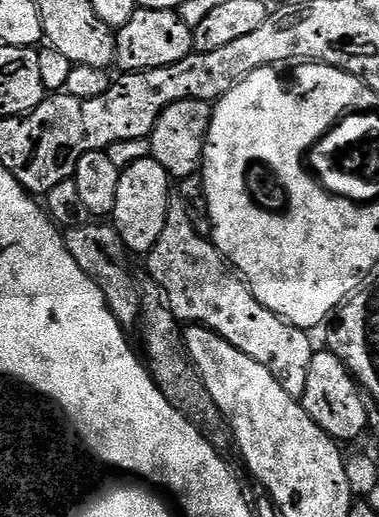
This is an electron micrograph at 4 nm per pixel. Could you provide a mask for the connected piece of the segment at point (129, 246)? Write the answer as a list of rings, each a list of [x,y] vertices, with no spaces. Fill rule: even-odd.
[[[141,159],[125,168],[116,189],[116,209],[112,216],[112,226],[122,239],[127,252],[134,251],[139,257],[145,256],[160,241],[168,217],[172,198],[172,180],[169,173],[154,159]]]

